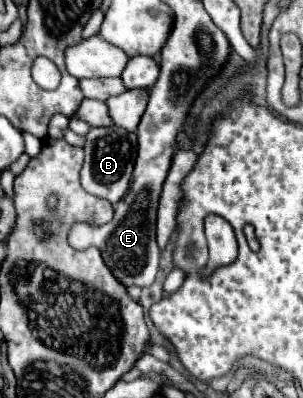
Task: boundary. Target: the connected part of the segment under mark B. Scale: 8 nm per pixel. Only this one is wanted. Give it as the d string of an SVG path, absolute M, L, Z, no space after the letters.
M106 126L106 128L90 128L84 142L84 166L82 166L82 186L112 204L116 204L128 190L128 182L132 178L134 162L136 162L136 134L122 130L118 126Z

